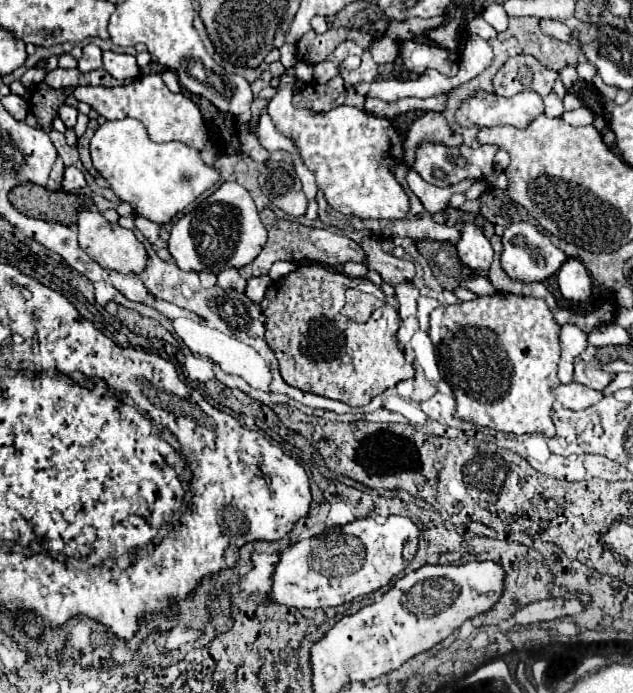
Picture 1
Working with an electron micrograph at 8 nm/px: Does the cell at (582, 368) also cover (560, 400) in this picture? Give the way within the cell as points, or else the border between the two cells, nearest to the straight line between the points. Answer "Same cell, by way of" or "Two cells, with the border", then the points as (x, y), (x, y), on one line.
Two cells, with the border (574, 381), (578, 382), (579, 384), (583, 384), (583, 386), (593, 388), (593, 390), (604, 390)

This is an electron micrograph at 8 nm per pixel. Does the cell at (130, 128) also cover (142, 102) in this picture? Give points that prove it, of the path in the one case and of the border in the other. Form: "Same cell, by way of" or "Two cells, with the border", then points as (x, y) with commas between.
Two cells, with the border (107, 121), (136, 118), (139, 122), (143, 123), (148, 137), (153, 142), (167, 143), (177, 141), (200, 151)

